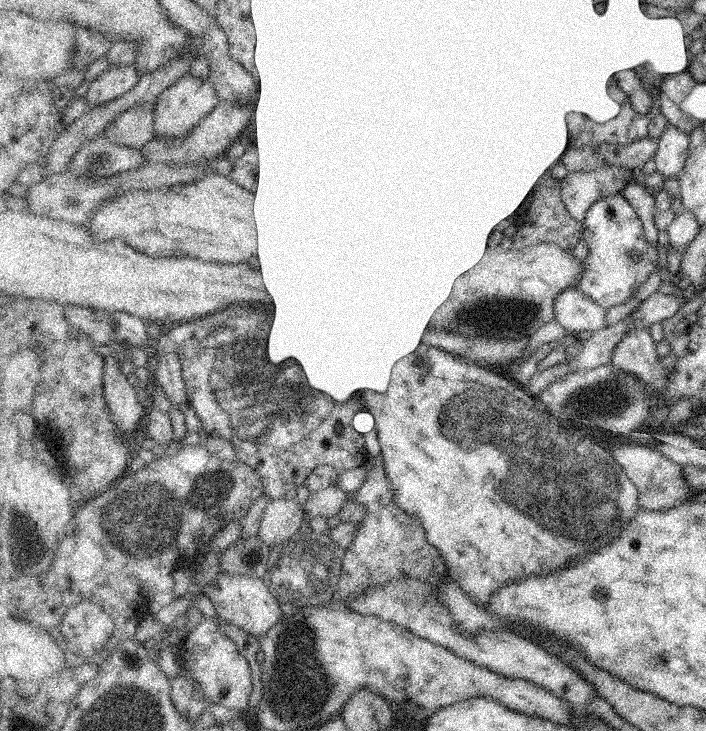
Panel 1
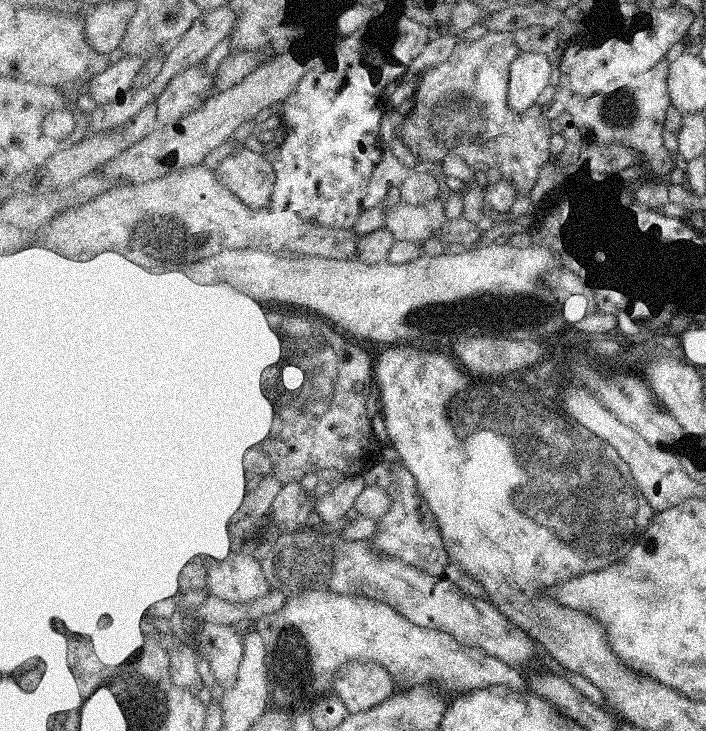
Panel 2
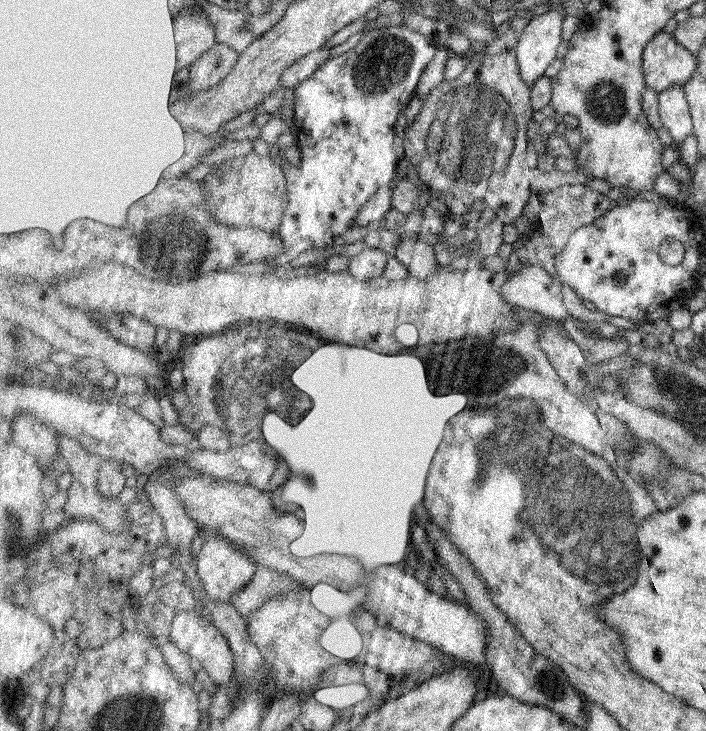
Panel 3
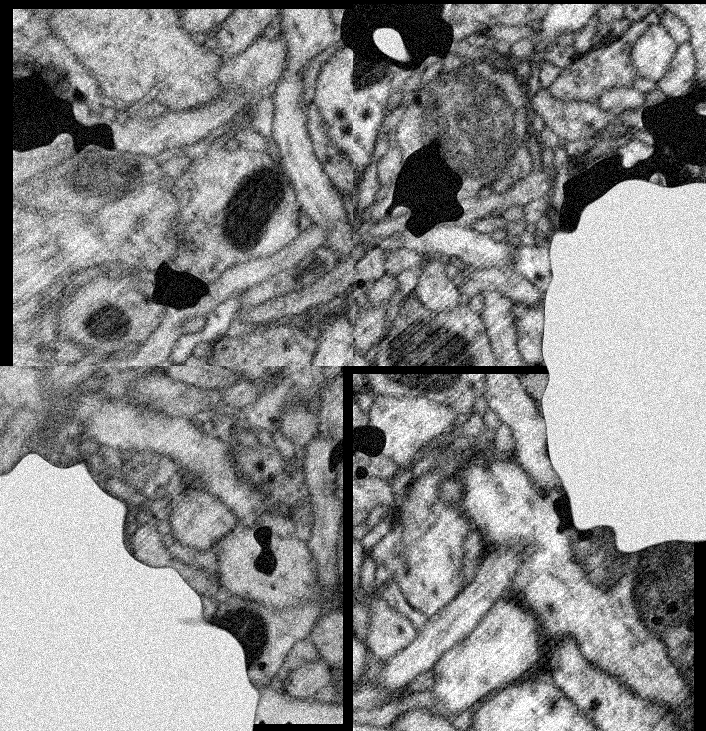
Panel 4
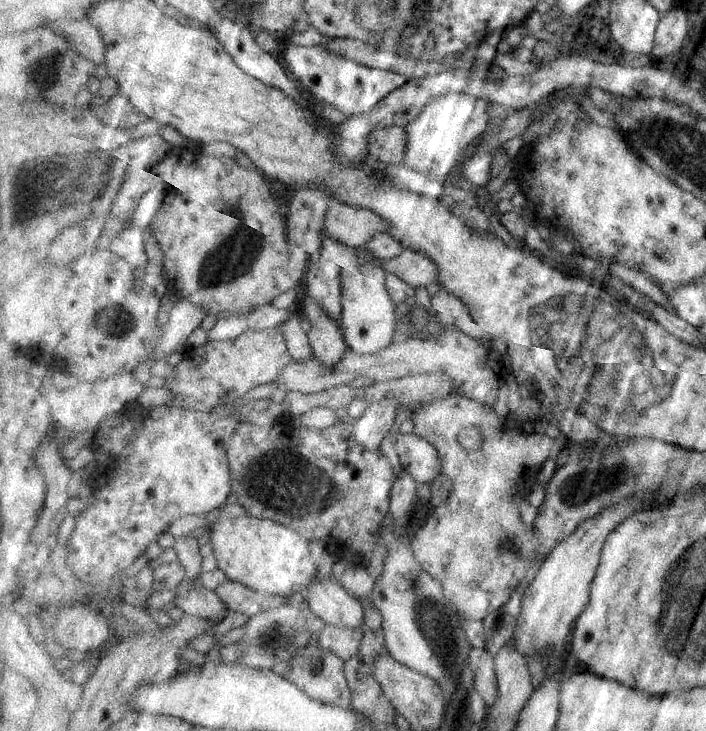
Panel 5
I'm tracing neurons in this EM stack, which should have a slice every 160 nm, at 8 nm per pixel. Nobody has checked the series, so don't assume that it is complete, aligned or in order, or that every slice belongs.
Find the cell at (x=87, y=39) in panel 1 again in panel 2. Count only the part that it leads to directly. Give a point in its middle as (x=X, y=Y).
(x=107, y=26)

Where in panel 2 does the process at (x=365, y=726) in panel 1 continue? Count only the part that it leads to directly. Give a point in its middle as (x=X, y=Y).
(x=363, y=685)

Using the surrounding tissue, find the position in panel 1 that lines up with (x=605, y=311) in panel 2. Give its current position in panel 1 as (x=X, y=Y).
(x=584, y=313)

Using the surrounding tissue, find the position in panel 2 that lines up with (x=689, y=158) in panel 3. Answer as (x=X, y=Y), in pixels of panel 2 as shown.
(x=704, y=166)

